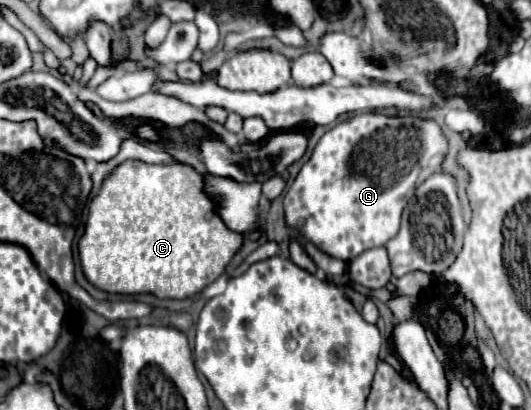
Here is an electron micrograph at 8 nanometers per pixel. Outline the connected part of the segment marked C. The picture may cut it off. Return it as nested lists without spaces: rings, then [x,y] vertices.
[[[124,161],[122,165],[118,165],[112,173],[108,173],[104,177],[104,183],[102,183],[100,191],[90,201],[86,229],[84,229],[84,235],[78,241],[78,257],[80,257],[80,265],[82,265],[82,271],[84,271],[86,279],[94,287],[98,287],[102,291],[108,291],[108,293],[124,293],[124,295],[152,293],[152,295],[156,295],[160,299],[184,299],[184,297],[194,297],[196,293],[200,293],[202,289],[206,289],[210,283],[214,283],[224,273],[224,269],[230,263],[232,255],[242,247],[242,241],[244,241],[244,237],[224,225],[224,221],[220,219],[220,215],[216,213],[216,205],[212,203],[212,199],[204,195],[204,191],[202,191],[202,175],[194,167],[182,165],[182,163],[148,165],[148,163],[142,163],[142,161]]]

